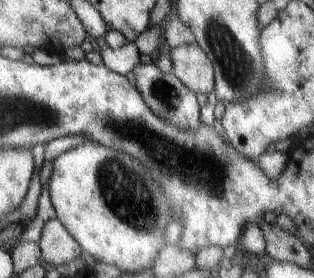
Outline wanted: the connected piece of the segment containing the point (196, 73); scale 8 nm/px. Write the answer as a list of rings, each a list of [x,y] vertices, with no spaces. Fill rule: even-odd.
[[[196,42],[170,50],[172,72],[196,94],[210,94],[215,90],[215,65]]]

